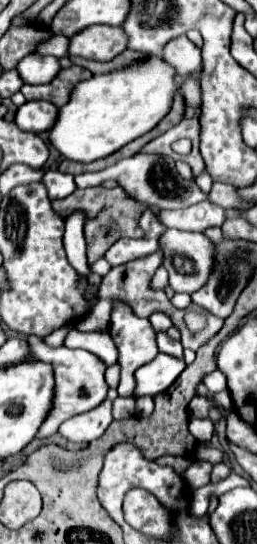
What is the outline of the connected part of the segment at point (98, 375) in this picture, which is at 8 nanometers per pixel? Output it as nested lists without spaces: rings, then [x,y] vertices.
[[[34,337],[28,341],[30,351],[36,353],[36,357],[44,363],[50,363],[54,369],[54,399],[52,399],[52,407],[36,435],[36,439],[46,439],[50,435],[56,433],[58,423],[62,423],[68,417],[86,413],[94,407],[98,407],[104,399],[106,399],[106,391],[108,385],[104,381],[104,371],[106,365],[92,353],[84,351],[84,349],[66,349],[66,347],[48,347],[42,343],[40,337]]]

